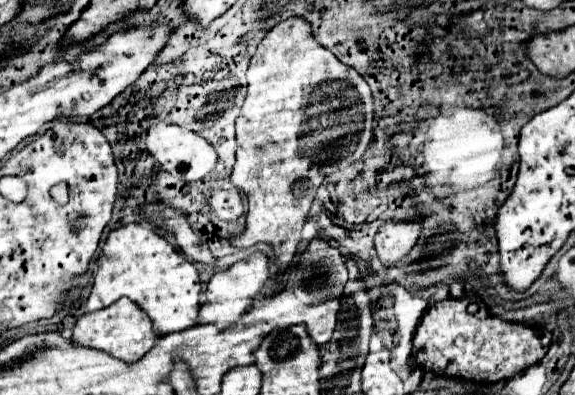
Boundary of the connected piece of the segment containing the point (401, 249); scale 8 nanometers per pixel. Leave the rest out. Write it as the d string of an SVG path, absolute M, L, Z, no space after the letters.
M389 221L385 223L377 237L375 237L375 249L379 259L387 259L389 265L397 263L399 259L405 259L409 251L415 247L419 239L419 225L411 221Z

